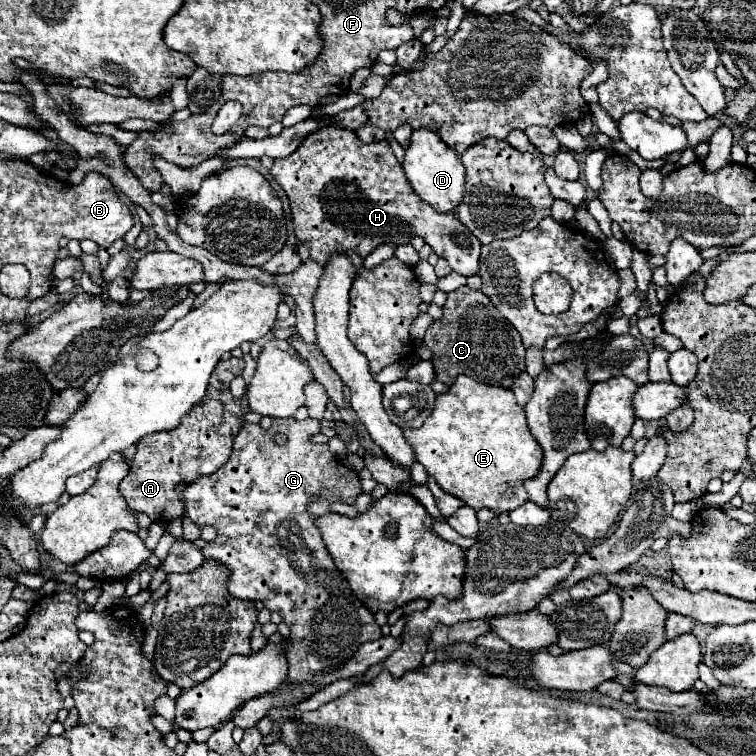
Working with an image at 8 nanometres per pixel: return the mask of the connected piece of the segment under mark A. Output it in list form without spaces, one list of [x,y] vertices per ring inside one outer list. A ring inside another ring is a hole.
[[[242,358],[220,360],[214,368],[204,400],[182,418],[180,426],[170,432],[158,432],[138,442],[138,452],[130,464],[130,474],[120,482],[120,492],[128,506],[136,512],[146,512],[150,520],[174,520],[184,516],[184,508],[176,498],[176,484],[180,480],[196,480],[202,474],[216,472],[232,452],[232,440],[242,428],[242,414],[248,412],[246,400],[236,402],[230,394],[230,382],[244,370]]]

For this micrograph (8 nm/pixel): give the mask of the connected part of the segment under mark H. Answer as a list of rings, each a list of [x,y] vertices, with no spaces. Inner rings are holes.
[[[326,124],[310,132],[288,158],[274,160],[270,174],[290,200],[296,242],[306,244],[310,260],[320,266],[332,254],[354,250],[366,258],[380,244],[400,246],[420,236],[438,256],[450,260],[448,264],[458,274],[478,272],[478,238],[454,212],[440,214],[418,198],[386,140],[364,144],[354,130]],[[378,154],[382,160],[376,160]]]

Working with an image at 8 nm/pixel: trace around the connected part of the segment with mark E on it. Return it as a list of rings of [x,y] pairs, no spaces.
[[[468,376],[456,378],[456,382],[446,392],[438,394],[434,412],[428,416],[428,420],[416,430],[404,430],[404,436],[414,448],[418,462],[438,482],[438,486],[444,492],[460,498],[466,506],[472,506],[474,510],[492,508],[500,514],[518,508],[522,502],[528,500],[522,482],[526,478],[532,478],[542,464],[542,448],[534,442],[534,436],[526,426],[524,410],[516,404],[512,390],[486,386],[474,382]]]

